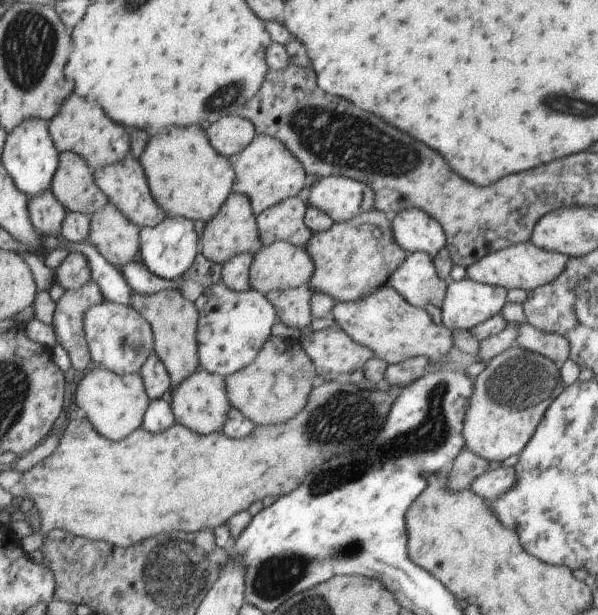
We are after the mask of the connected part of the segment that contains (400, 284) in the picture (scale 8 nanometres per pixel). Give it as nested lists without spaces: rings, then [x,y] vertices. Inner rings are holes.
[[[424,252],[408,253],[405,261],[388,277],[386,283],[395,288],[409,304],[413,304],[416,307],[434,305],[434,307],[440,309],[446,295],[447,281],[437,275],[434,258]]]

